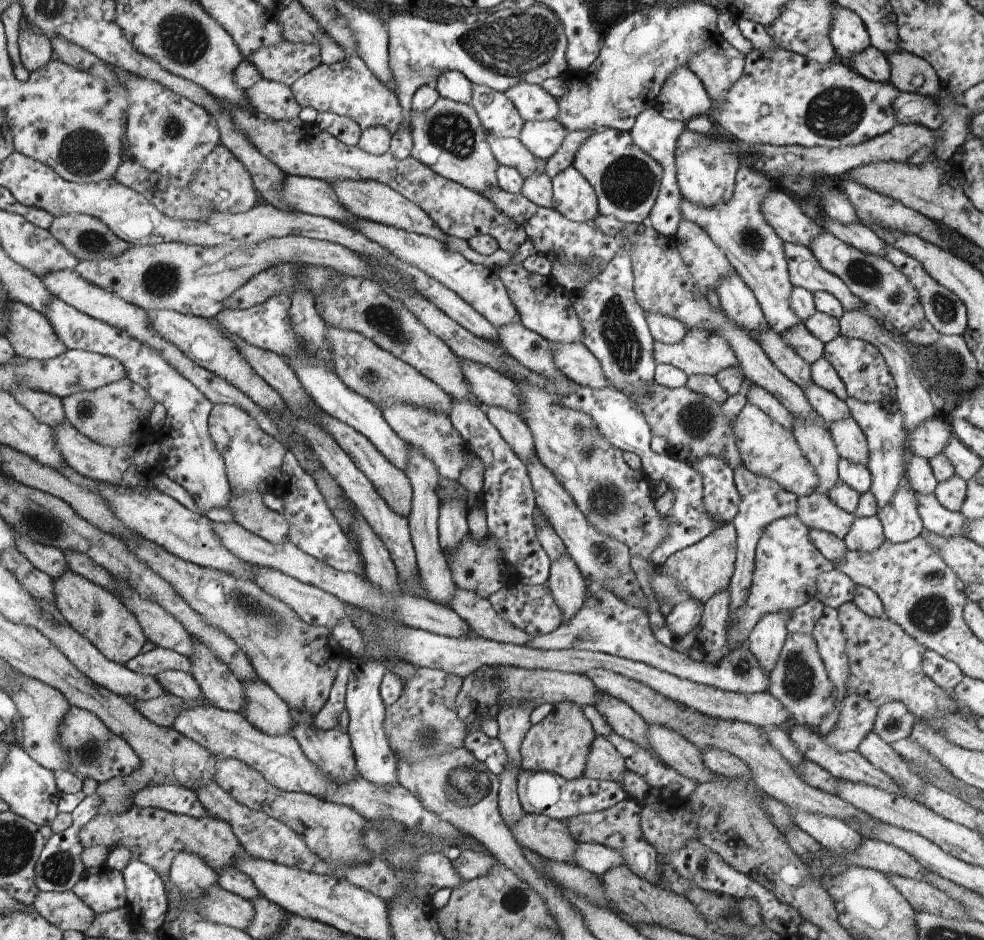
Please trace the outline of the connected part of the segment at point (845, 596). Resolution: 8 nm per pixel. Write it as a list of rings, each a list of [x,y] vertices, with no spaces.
[[[836,568],[819,577],[816,589],[815,598],[819,599],[825,607],[834,609],[853,602],[857,594],[856,584]]]

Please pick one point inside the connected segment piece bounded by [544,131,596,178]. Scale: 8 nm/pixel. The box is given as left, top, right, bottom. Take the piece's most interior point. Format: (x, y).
(566, 154)

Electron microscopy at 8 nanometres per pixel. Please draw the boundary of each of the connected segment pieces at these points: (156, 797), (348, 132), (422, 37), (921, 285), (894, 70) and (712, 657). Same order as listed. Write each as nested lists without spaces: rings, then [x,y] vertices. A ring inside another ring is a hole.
[[[154,785],[141,789],[133,795],[133,805],[155,807],[190,817],[209,816],[209,811],[200,803],[194,790],[183,785]]]
[[[325,111],[317,114],[315,124],[334,136],[334,139],[341,141],[342,144],[357,147],[362,129],[356,121],[349,117]]]
[[[535,3],[526,10],[502,9],[489,19],[476,25],[465,22],[438,24],[412,14],[393,15],[386,22],[389,34],[389,64],[393,70],[397,97],[400,98],[404,122],[391,136],[390,153],[398,159],[406,159],[413,152],[411,136],[411,112],[413,96],[423,87],[435,84],[440,74],[457,71],[476,85],[485,85],[506,93],[512,86],[522,83],[540,85],[544,80],[560,77],[566,70],[566,44],[569,44],[565,26],[558,16],[543,3]],[[542,26],[544,44],[542,44]]]
[[[886,244],[885,246],[884,258],[893,266],[896,266],[898,271],[902,272],[910,280],[914,288],[916,288],[925,313],[925,318],[936,331],[942,335],[963,335],[968,325],[967,309],[956,294],[953,294],[950,290],[942,287],[936,280],[933,280],[928,275],[928,272],[918,263],[918,260],[897,250],[890,244]]]
[[[902,50],[886,56],[891,67],[889,82],[898,91],[934,99],[940,96],[939,79],[926,60]]]
[[[728,588],[714,594],[705,603],[700,632],[696,642],[687,653],[693,660],[704,663],[718,663],[730,650],[727,648],[727,628],[731,612]]]

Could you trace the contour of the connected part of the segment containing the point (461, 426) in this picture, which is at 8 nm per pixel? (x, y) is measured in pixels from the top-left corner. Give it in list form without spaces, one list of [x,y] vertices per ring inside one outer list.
[[[452,398],[452,406],[448,418],[453,428],[468,442],[470,450],[479,456],[485,468],[484,488],[480,496],[483,498],[489,534],[499,541],[506,560],[516,570],[516,581],[526,585],[545,585],[549,580],[551,561],[535,534],[534,510],[537,507],[527,466],[520,461],[499,435],[498,430],[488,421],[484,407],[478,402]]]

